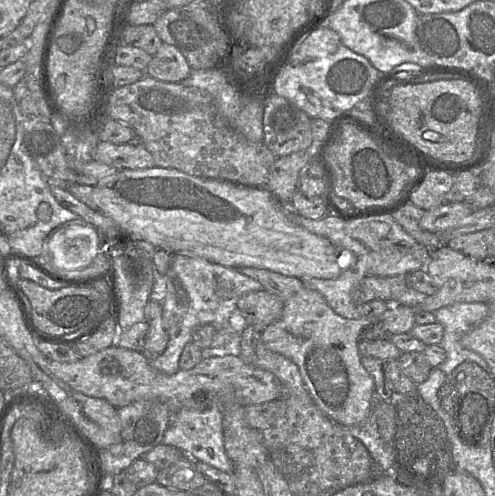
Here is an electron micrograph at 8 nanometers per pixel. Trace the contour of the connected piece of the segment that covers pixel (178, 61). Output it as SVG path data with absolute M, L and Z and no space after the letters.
M162 43L146 67L146 75L165 82L181 82L191 72L191 67L175 46Z

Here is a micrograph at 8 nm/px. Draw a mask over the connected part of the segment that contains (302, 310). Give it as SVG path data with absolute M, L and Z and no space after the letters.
M304 287L284 302L280 319L264 329L261 340L268 350L285 356L298 366L304 385L320 411L334 422L350 427L364 423L371 415L375 402L374 380L362 365L358 342L362 331L378 320L341 317L331 309L319 292Z

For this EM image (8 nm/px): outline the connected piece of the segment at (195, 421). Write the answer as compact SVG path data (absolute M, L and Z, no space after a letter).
M218 407L170 412L169 426L163 435L162 444L180 449L183 454L187 454L196 462L203 462L218 470L232 473L232 462L224 448L223 415L223 411Z

